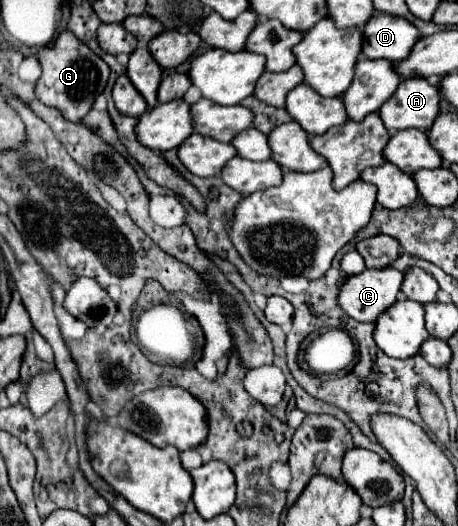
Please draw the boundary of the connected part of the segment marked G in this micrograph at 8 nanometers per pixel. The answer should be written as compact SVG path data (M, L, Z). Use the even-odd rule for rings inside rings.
M61 32L53 46L43 46L37 52L41 64L41 78L35 84L35 96L51 108L57 108L61 116L69 122L81 122L91 110L95 98L105 90L109 80L109 66L89 50L87 44L81 44L75 34Z

